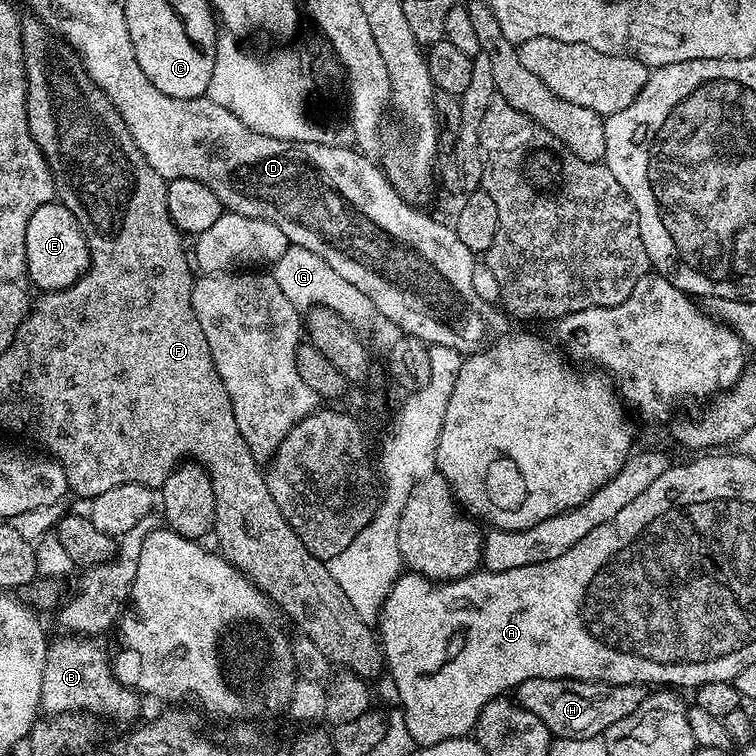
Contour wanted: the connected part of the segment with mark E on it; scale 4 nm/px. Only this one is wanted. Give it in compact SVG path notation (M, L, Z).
M53 202L38 206L30 217L30 226L26 226L26 276L32 279L40 287L41 293L57 292L63 288L69 288L74 282L78 282L88 270L90 257L88 254L88 243L84 237L84 231L79 222L70 214L65 204Z

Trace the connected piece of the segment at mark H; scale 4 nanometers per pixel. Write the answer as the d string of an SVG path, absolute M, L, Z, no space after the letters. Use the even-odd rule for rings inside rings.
M537 676L514 689L516 703L530 710L530 714L538 714L553 737L562 740L601 737L614 723L634 714L647 695L647 687L642 684L606 684L593 680L555 680Z

